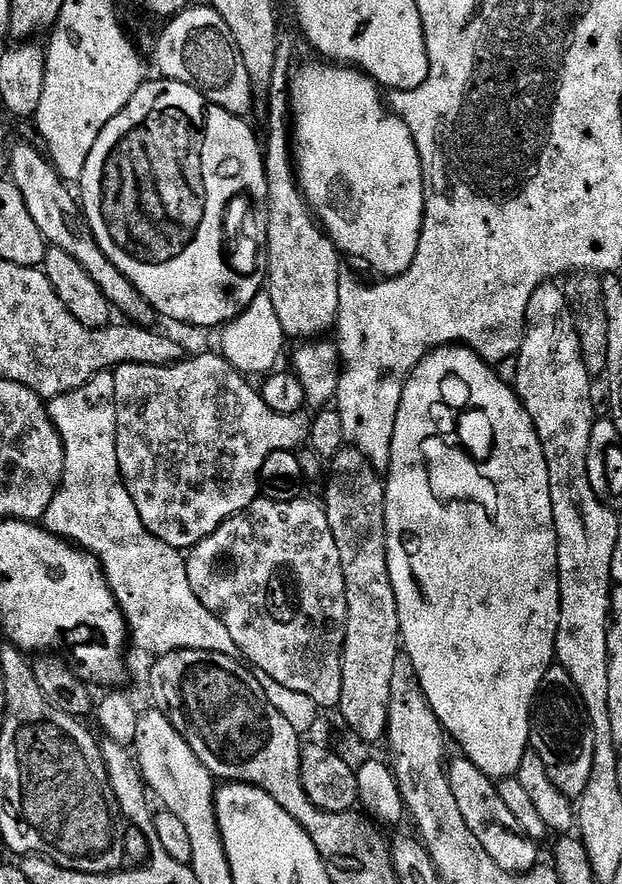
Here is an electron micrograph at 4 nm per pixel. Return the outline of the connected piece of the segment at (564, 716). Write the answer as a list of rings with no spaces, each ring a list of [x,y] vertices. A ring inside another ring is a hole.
[[[546,692],[534,704],[535,715],[528,735],[528,747],[531,755],[534,754],[540,759],[547,783],[551,787],[553,784],[561,792],[557,792],[561,797],[578,798],[586,790],[589,781],[592,754],[590,734],[593,726],[585,709],[583,707],[580,709],[576,705],[576,700],[570,693]]]

